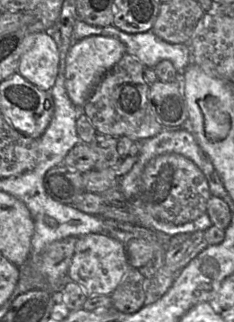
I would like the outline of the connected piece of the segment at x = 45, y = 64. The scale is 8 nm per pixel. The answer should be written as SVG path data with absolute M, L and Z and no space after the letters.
M45 32L35 34L33 45L22 54L17 73L43 91L49 92L55 84L59 68L59 50L54 40Z

